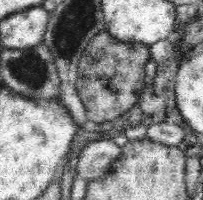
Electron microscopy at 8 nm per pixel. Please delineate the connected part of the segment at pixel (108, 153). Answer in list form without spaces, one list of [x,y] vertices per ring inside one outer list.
[[[102,137],[90,142],[78,158],[78,176],[87,181],[101,178],[109,172],[112,164],[121,156],[121,147],[113,139]]]

